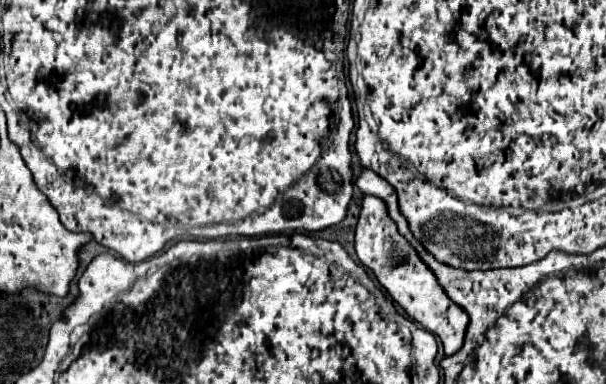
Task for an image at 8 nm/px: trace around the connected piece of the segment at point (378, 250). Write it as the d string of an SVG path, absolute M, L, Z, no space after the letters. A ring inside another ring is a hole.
M365 196L363 210L355 228L355 250L365 268L369 268L379 284L391 294L391 298L405 310L405 314L419 322L425 330L439 336L447 356L455 354L465 342L465 330L469 324L467 312L447 298L443 286L431 272L431 268L419 258L417 250L399 234L397 224L387 214L387 204L381 198Z

